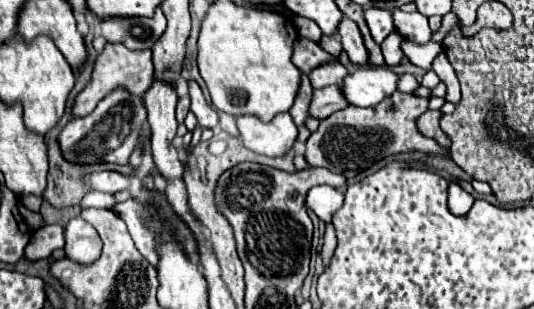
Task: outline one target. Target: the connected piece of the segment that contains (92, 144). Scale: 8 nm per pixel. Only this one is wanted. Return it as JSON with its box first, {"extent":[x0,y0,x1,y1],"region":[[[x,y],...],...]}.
{"extent":[58,89,144,163],"region":[[[116,89],[106,95],[90,115],[70,119],[68,125],[62,129],[58,141],[62,145],[64,157],[72,163],[128,163],[144,121],[144,99],[128,93],[126,89]]]}

